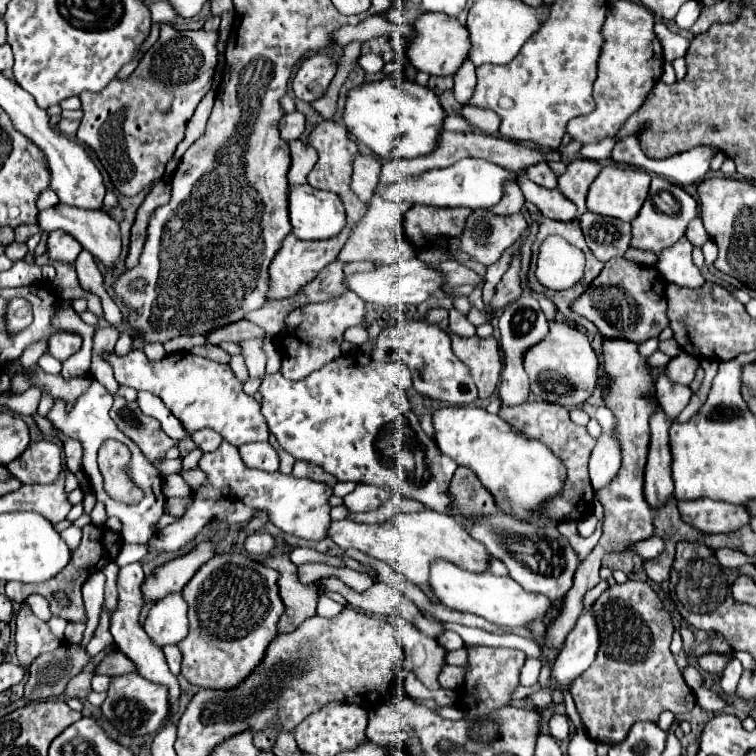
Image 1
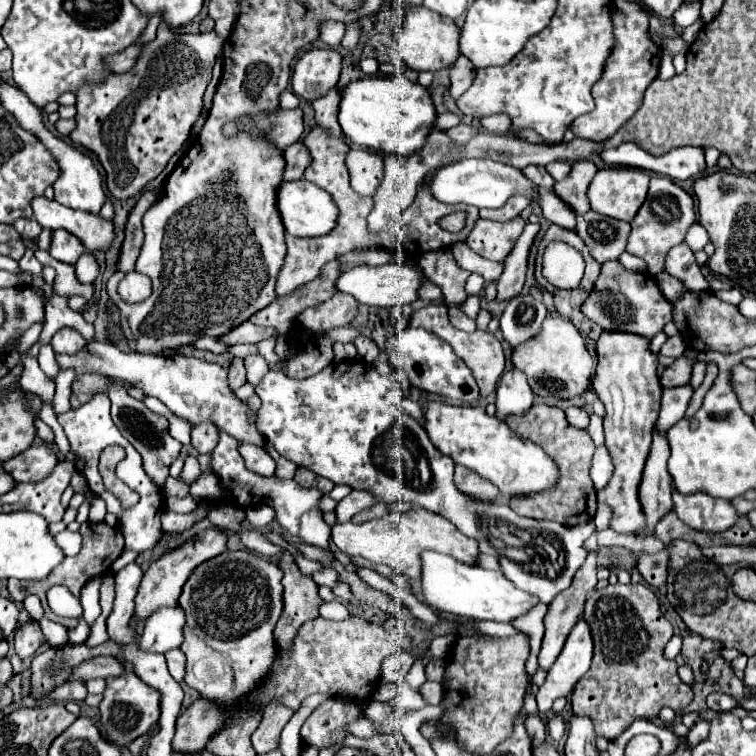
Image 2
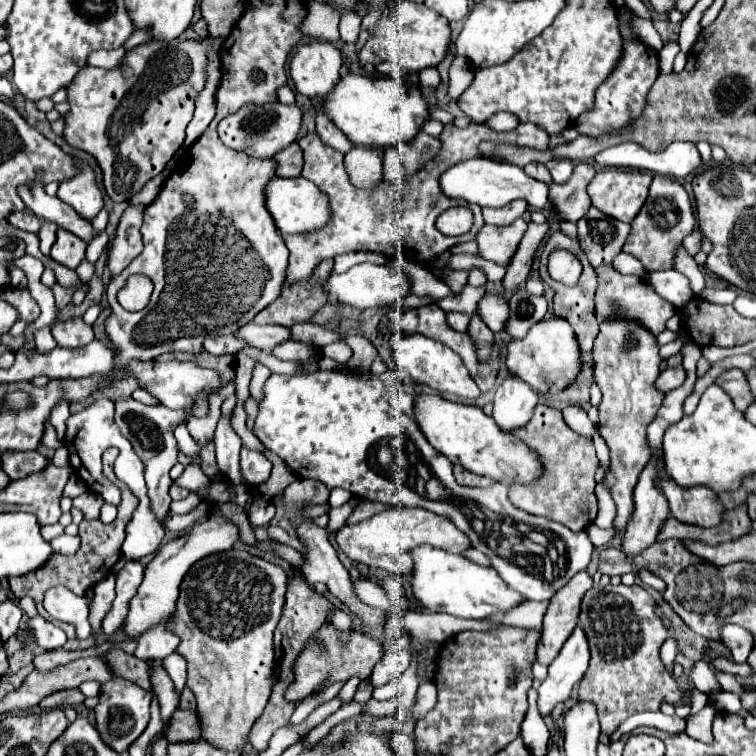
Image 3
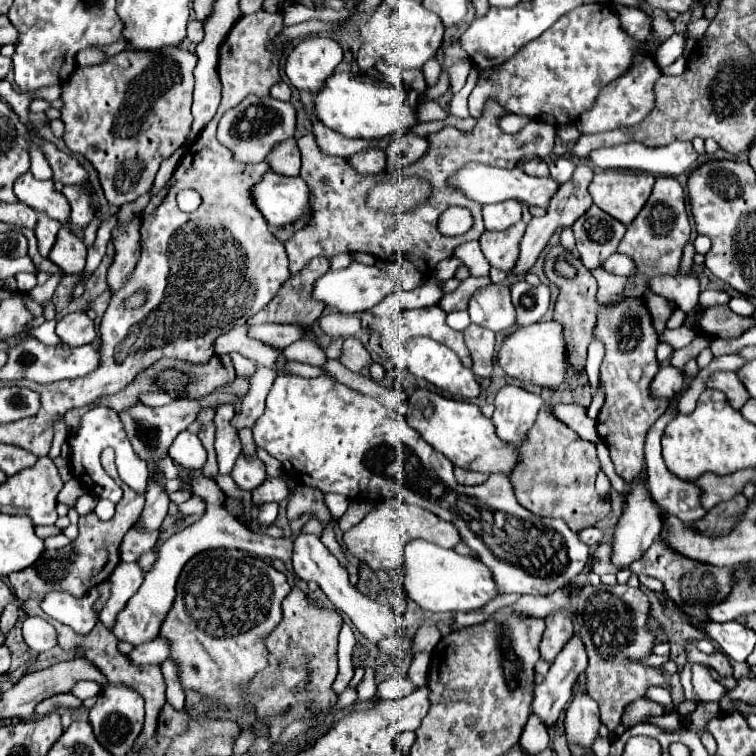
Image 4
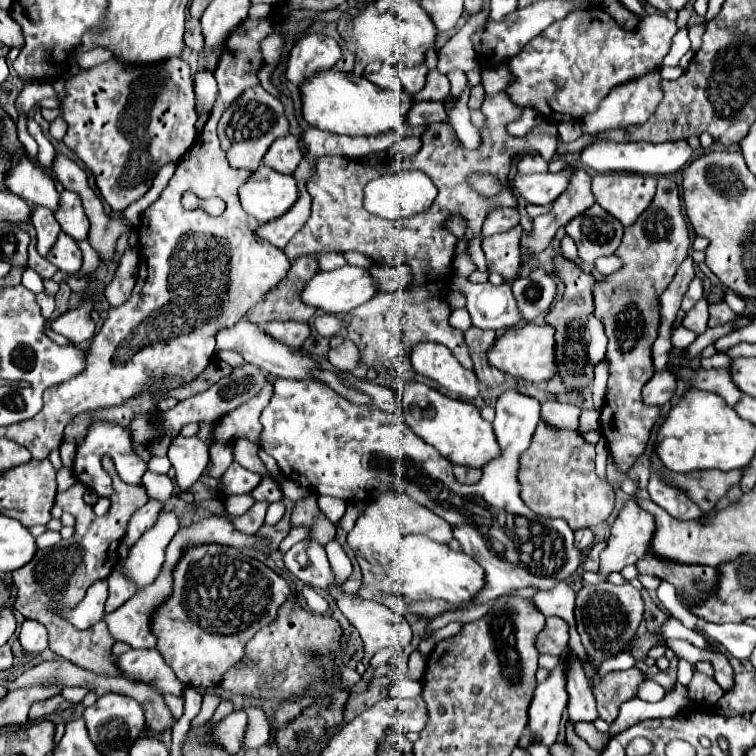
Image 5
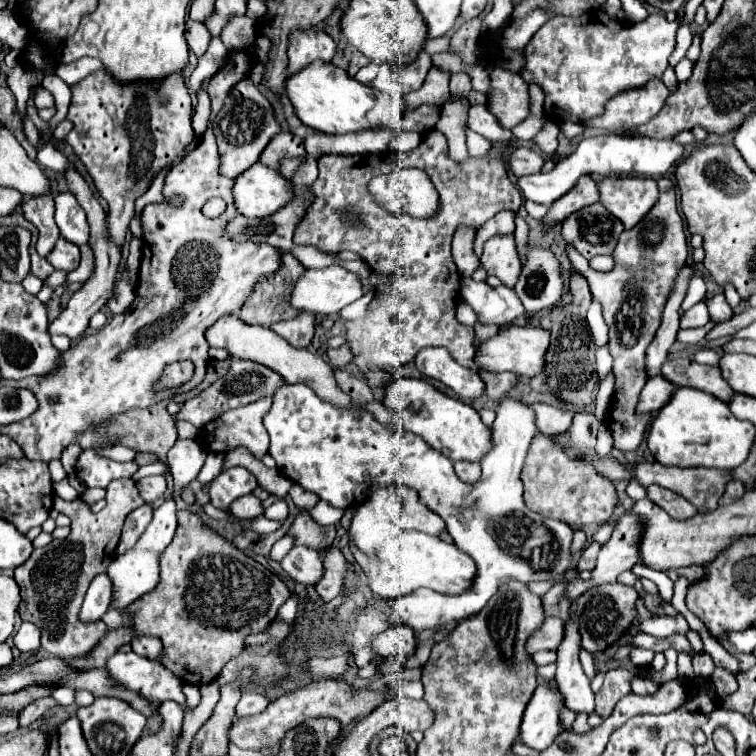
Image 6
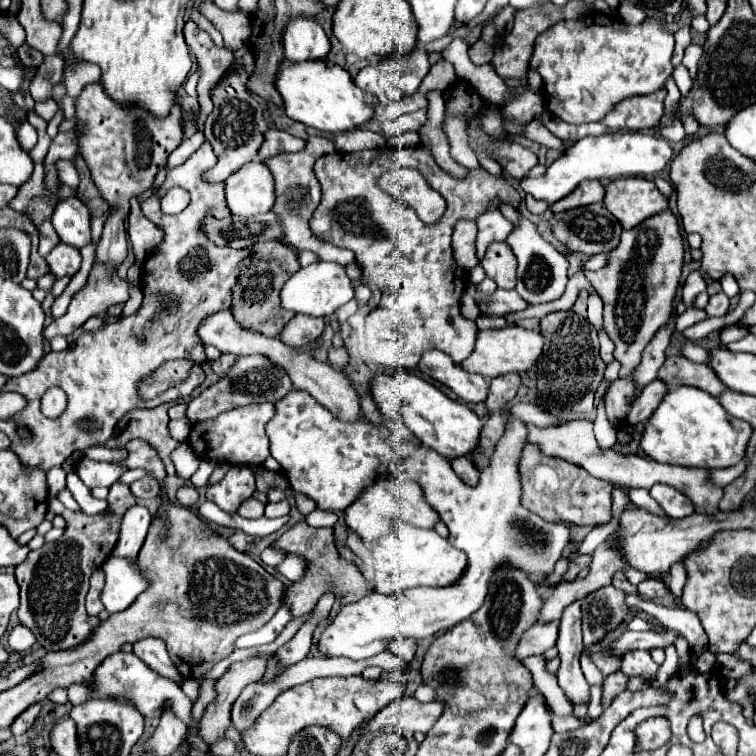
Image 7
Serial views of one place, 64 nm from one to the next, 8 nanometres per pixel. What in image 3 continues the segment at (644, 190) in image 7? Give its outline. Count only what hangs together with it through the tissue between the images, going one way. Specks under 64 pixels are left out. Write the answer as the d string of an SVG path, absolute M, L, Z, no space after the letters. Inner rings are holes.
M600 170L588 184L592 206L622 222L632 222L646 202L652 182L650 172L640 170Z

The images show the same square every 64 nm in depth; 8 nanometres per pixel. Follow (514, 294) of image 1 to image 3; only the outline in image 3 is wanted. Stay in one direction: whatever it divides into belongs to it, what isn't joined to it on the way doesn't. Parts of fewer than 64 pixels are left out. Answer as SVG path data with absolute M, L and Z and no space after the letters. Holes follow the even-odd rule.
M528 222L528 230L512 258L512 262L508 264L506 268L506 276L504 276L504 288L508 290L516 290L520 284L526 282L528 274L530 274L530 268L532 268L532 260L534 260L534 254L540 246L540 242L544 240L544 236L550 232L550 222L542 222L542 224L536 224L536 222Z

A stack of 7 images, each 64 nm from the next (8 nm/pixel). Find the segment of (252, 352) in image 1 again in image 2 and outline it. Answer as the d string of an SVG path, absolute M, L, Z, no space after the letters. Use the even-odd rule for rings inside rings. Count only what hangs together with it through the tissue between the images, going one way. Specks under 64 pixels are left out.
M250 356L244 360L246 362L246 370L248 370L248 382L252 386L258 386L258 382L262 380L262 376L266 376L266 372L270 370L266 360L262 356Z

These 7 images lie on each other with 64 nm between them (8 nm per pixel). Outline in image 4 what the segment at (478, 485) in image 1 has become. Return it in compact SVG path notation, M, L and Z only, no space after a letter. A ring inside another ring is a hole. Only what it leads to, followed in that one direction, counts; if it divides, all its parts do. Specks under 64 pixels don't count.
M454 466L454 476L458 480L458 484L482 484L488 474L482 474L482 472L470 472L470 470L464 470L464 468L458 468Z

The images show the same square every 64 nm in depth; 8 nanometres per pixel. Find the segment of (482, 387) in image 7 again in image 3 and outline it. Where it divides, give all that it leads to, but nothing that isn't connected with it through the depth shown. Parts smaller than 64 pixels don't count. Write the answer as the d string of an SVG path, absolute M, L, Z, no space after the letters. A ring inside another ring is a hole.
M410 334L410 336L404 336L404 340L406 340L404 358L400 360L400 354L398 354L396 360L398 360L398 364L404 366L404 370L410 374L410 378L414 382L428 384L441 397L454 402L472 402L480 396L480 390L476 388L476 382L472 380L470 372L462 364L460 356L454 354L448 346L444 346L442 342L430 340L430 338L422 336L422 334Z

